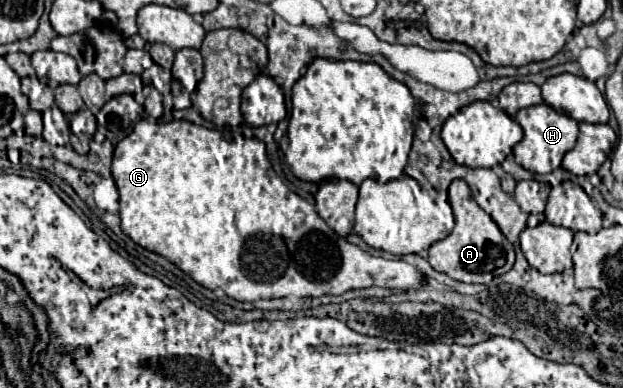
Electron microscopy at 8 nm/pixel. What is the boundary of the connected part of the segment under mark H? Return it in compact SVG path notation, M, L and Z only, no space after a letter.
M539 103L539 105L531 105L521 109L515 115L515 121L521 125L523 129L523 139L513 147L513 155L515 155L515 163L525 167L527 171L533 173L551 173L561 165L561 159L567 151L571 151L575 147L577 141L577 121L571 119L565 113L557 113L553 107Z

